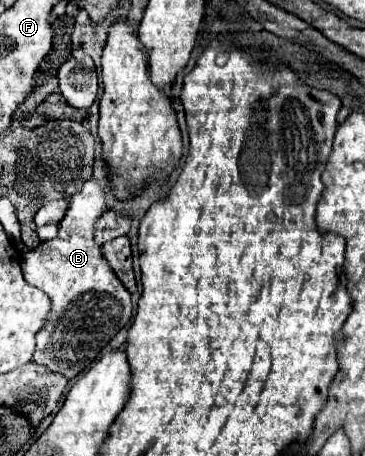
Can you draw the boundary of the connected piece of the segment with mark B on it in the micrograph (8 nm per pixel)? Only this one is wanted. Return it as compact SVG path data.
M90 178L88 184L84 184L84 188L76 196L72 196L70 208L58 226L58 236L48 242L42 242L34 250L24 252L20 260L24 280L46 292L52 302L50 314L40 332L36 334L36 350L32 360L40 366L46 366L52 372L66 376L68 380L76 378L82 370L86 370L100 356L102 348L114 338L114 334L118 334L118 330L128 326L132 318L130 292L120 284L120 280L116 280L116 274L108 268L108 262L104 260L100 246L92 238L96 218L104 210L106 210L106 190L100 186L96 178Z

